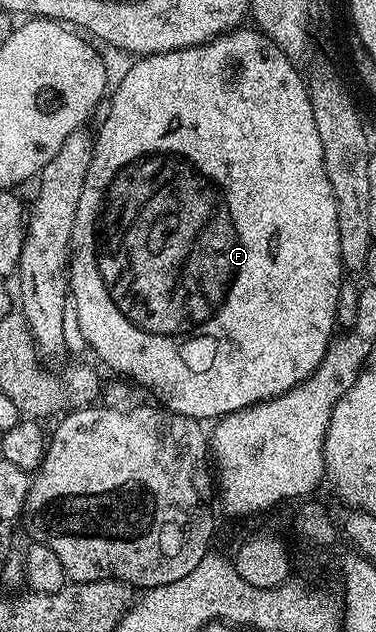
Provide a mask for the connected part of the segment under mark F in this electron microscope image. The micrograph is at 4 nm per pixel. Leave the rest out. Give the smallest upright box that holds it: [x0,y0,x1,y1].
[69,26,345,422]

